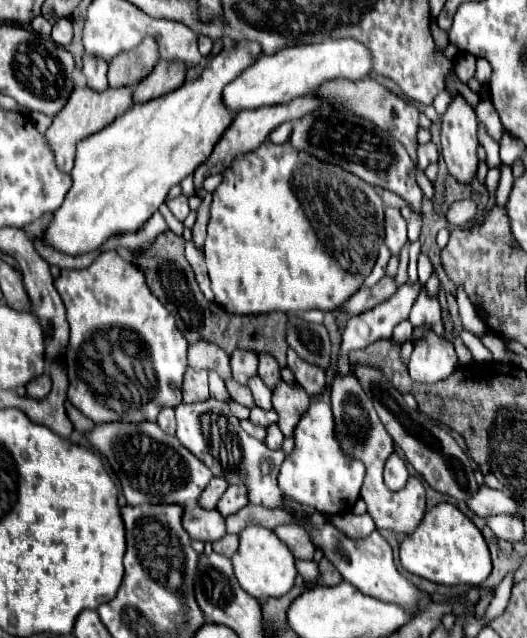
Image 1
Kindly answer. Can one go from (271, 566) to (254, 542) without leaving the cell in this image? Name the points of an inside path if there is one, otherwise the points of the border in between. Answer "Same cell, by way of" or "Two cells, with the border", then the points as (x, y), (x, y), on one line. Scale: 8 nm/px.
Same cell, by way of (269, 566)

